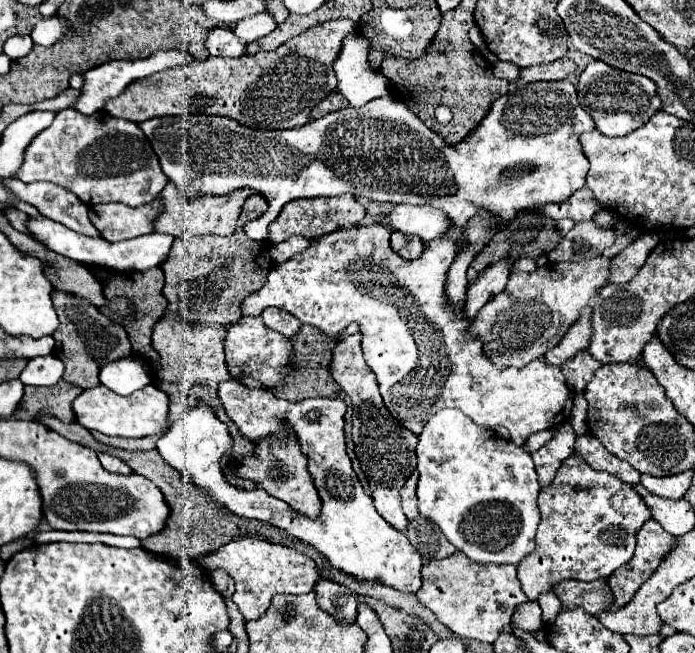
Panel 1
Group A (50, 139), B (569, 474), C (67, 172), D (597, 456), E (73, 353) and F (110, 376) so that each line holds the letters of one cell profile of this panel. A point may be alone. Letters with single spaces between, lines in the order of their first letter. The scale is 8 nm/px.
A C
B
D
E
F

